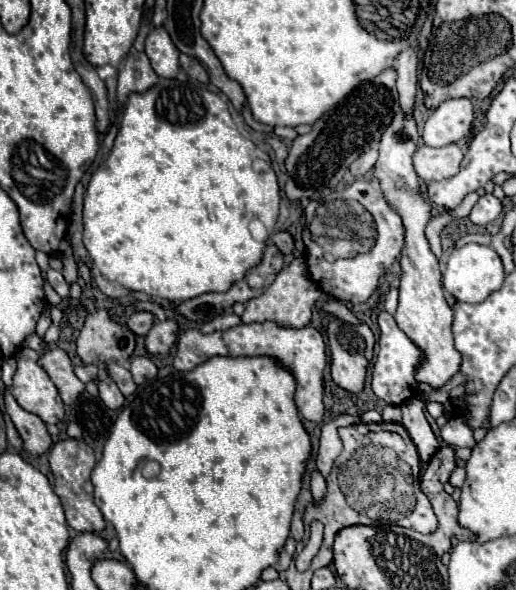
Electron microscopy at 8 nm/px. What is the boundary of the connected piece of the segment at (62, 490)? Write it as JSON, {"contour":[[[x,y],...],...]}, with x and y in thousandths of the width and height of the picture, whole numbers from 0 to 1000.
{"contour":[[[124,744],[112,747],[101,761],[97,761],[97,795],[105,802],[105,836],[112,839],[124,869],[128,869],[128,883],[140,897],[147,900],[174,900],[174,903],[194,903],[205,893],[205,880],[198,876],[194,863],[182,856],[182,842],[178,842],[178,795],[186,788],[186,775],[182,775],[182,761],[171,758],[163,747],[151,744]]]}

